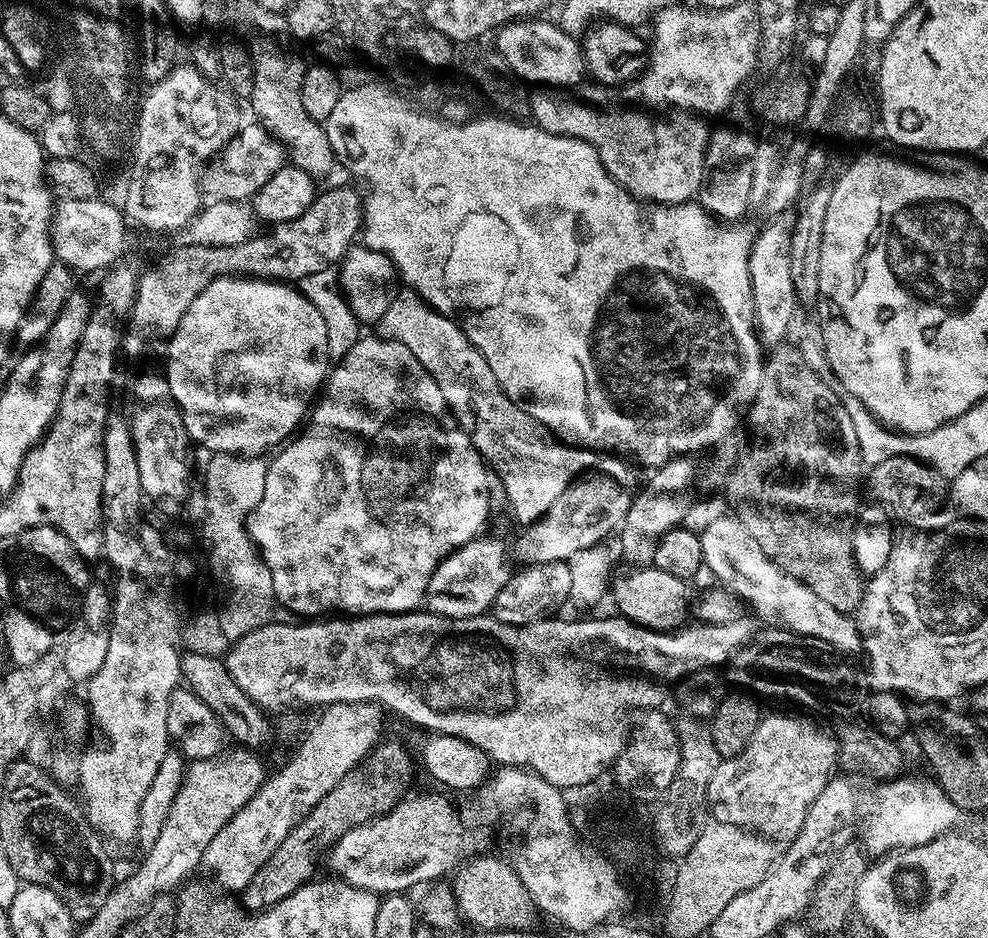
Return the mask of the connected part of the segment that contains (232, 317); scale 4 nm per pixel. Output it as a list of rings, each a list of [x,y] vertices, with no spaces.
[[[244,275],[217,276],[216,280],[210,282],[198,294],[194,302],[191,302],[190,308],[186,310],[184,317],[178,322],[176,331],[167,341],[167,344],[169,343],[168,369],[166,369],[168,385],[172,391],[172,401],[180,408],[189,441],[196,443],[197,440],[202,447],[209,448],[209,453],[212,454],[264,454],[260,452],[266,451],[267,448],[273,447],[272,449],[275,449],[277,446],[283,445],[301,427],[314,400],[312,391],[316,387],[317,391],[325,383],[330,371],[328,328],[330,328],[330,322],[326,318],[322,318],[322,314],[318,314],[318,306],[314,306],[314,302],[310,302],[310,298],[303,296],[299,287],[293,286],[291,283],[249,278]]]

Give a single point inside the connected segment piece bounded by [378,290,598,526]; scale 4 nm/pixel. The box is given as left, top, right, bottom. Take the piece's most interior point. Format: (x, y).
(535, 465)

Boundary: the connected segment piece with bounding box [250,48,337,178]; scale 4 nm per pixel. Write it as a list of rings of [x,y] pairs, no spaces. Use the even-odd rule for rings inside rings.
[[[272,48],[269,52],[257,55],[254,60],[254,86],[250,103],[258,123],[283,145],[291,167],[306,170],[313,178],[321,178],[331,170],[337,158],[332,152],[330,138],[321,121],[310,118],[302,106],[302,78],[306,67],[305,61],[296,56],[287,56],[284,52]]]

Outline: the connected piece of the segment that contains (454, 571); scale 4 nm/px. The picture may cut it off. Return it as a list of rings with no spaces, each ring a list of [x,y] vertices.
[[[481,534],[464,543],[439,563],[427,583],[424,603],[427,611],[460,619],[485,615],[491,609],[499,590],[509,581],[514,568],[507,543],[488,535]]]

